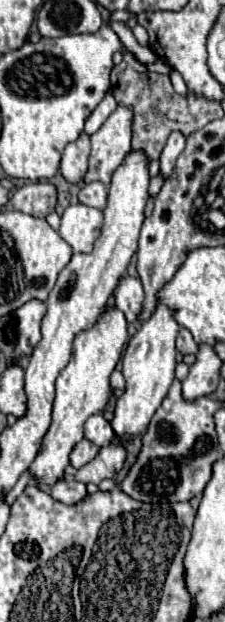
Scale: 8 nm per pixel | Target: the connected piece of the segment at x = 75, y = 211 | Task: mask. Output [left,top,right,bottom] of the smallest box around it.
[60,203,102,253]

